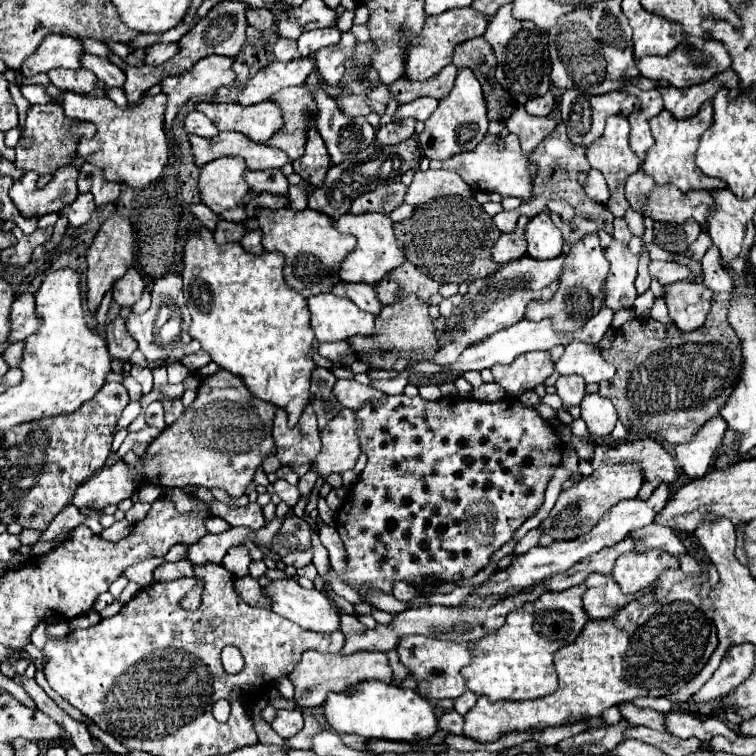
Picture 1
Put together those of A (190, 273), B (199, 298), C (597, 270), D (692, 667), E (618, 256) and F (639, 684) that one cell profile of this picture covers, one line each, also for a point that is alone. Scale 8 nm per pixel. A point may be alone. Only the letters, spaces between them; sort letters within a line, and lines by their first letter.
A B
C
D F
E

